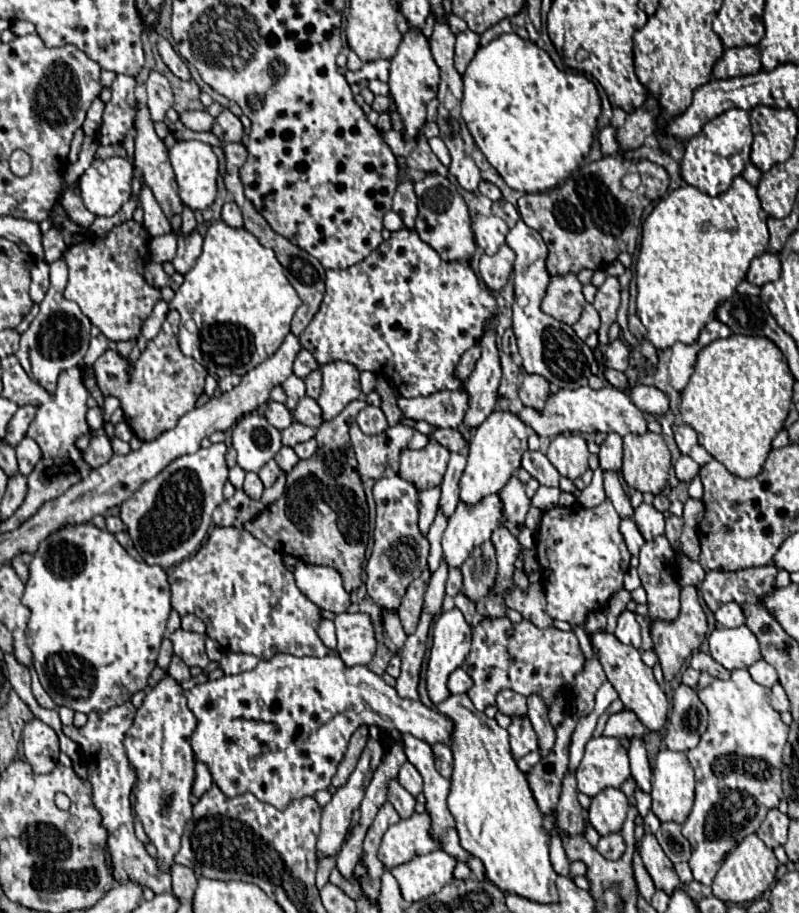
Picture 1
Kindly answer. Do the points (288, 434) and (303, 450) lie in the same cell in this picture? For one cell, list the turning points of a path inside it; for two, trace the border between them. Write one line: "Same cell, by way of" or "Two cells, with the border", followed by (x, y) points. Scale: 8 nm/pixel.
Two cells, with the border (294, 448), (296, 447), (296, 445), (298, 445), (298, 443), (305, 443), (306, 441), (308, 441), (308, 439), (315, 438)

